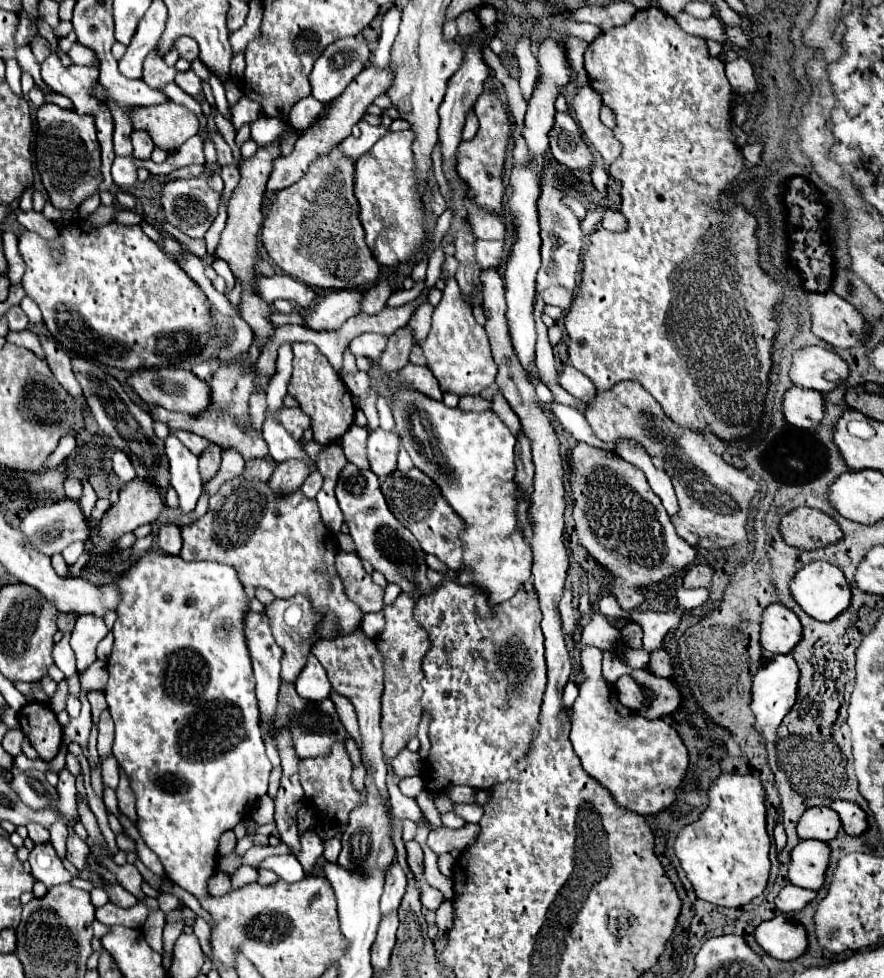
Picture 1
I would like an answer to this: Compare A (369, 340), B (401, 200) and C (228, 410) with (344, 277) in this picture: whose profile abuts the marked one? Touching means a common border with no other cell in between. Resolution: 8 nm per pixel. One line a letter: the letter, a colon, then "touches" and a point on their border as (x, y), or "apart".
A: apart
B: touches (359, 218)
C: apart

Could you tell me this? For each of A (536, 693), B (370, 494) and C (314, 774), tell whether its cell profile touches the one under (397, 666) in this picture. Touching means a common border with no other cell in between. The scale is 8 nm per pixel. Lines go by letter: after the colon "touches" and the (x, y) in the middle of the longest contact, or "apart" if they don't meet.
A: touches (423, 654)
B: touches (408, 594)
C: apart

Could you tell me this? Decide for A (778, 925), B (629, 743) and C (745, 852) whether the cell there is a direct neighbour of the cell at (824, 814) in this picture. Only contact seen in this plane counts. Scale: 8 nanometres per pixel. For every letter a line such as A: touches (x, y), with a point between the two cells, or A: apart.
A: apart
B: apart
C: apart

